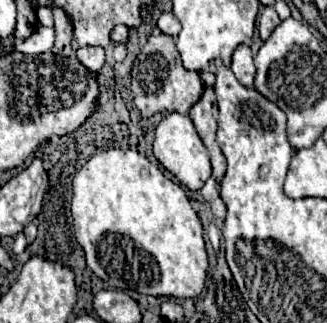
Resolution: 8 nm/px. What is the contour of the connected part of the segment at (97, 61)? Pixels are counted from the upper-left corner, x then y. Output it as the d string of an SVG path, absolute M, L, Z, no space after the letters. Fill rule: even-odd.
M84 46L78 48L78 60L92 72L98 72L104 66L104 48L94 48L94 46Z

